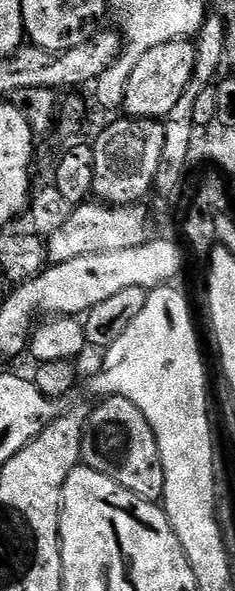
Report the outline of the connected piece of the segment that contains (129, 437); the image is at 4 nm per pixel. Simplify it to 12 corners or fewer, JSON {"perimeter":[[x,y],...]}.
{"perimeter":[[110,395],[88,417],[85,468],[161,502],[164,467],[140,407]]}

